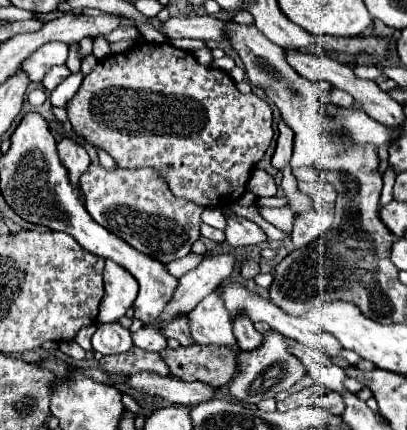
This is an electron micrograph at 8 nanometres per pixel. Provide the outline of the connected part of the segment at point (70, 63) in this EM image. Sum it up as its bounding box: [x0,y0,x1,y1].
[66,43,81,73]

